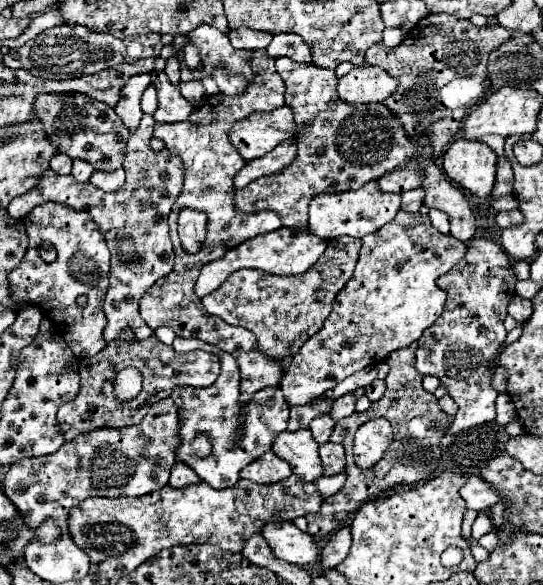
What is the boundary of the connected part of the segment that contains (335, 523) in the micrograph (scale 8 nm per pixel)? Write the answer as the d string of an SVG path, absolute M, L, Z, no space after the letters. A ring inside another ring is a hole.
M417 344L391 352L391 356L387 358L387 364L391 370L387 376L387 390L385 390L383 398L379 402L375 402L367 412L361 412L361 414L353 412L351 416L347 416L347 420L339 420L335 424L331 442L339 442L345 448L347 480L345 480L345 486L335 496L331 496L323 502L323 506L317 514L307 516L307 524L309 524L307 532L311 536L325 538L331 532L337 532L345 524L347 516L351 512L355 512L361 502L375 500L377 494L381 494L383 490L387 490L391 486L417 484L423 480L431 480L431 476L437 476L437 468L441 462L441 438L445 436L445 432L451 424L451 418L441 412L437 398L423 390L423 386L421 386L423 376L415 370L415 350L417 350ZM375 418L385 418L391 422L393 442L387 448L387 452L383 454L383 458L377 462L377 466L373 466L371 470L361 470L361 468L355 468L353 454L351 454L353 436L361 424L365 424L367 420L375 420Z

